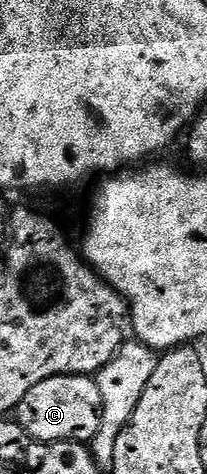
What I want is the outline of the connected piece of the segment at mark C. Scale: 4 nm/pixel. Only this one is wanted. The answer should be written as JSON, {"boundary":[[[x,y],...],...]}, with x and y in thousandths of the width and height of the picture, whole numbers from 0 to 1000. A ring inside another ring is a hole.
{"boundary":[[[280,789],[213,802],[97,844],[77,888],[198,932],[411,932],[435,937],[488,899],[483,821],[449,795],[406,789]]]}

